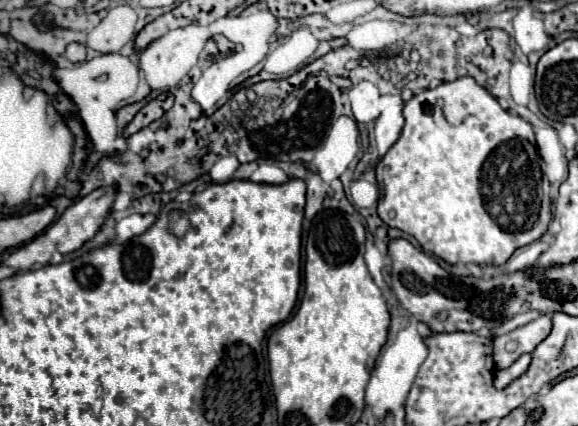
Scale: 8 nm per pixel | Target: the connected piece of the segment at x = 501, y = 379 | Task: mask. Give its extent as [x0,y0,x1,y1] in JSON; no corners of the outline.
[495,354,531,388]

